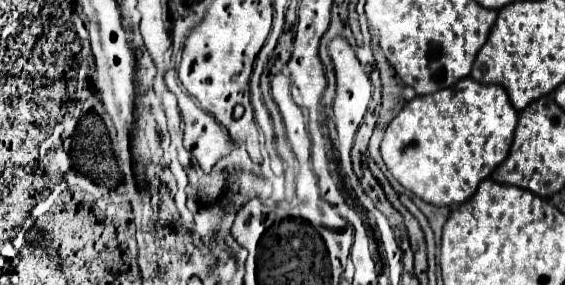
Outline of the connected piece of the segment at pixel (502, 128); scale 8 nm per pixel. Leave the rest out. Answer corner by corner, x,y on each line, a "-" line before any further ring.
463,78
453,90
407,102
385,130
381,156
393,178
421,200
435,206
461,204
507,158
518,114
501,86

